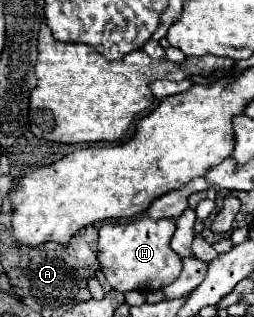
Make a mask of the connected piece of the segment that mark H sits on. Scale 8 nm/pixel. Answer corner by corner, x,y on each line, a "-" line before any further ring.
147,215
129,223
103,223
99,227
97,261
105,281
115,291
155,291
173,283
181,273
181,257
171,249
175,221
149,219

